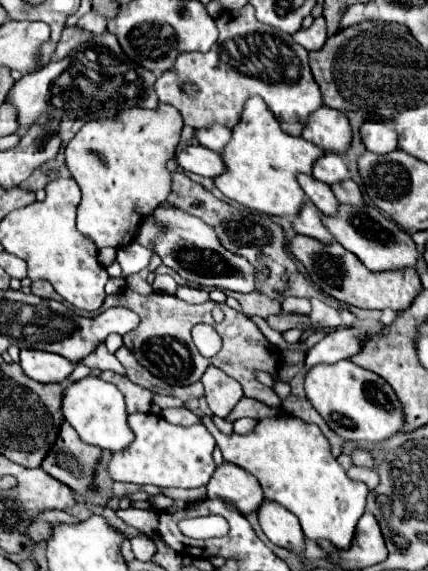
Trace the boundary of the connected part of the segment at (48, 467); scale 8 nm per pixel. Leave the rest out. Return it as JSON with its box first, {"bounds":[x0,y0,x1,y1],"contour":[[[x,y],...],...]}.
{"bounds":[41,422,99,494],"contour":[[[63,422],[59,428],[59,436],[55,440],[55,448],[51,448],[51,452],[45,456],[41,468],[49,476],[67,484],[71,490],[87,494],[93,486],[91,476],[99,460],[99,454],[99,448],[83,444],[77,432],[71,430],[67,422]]]}

